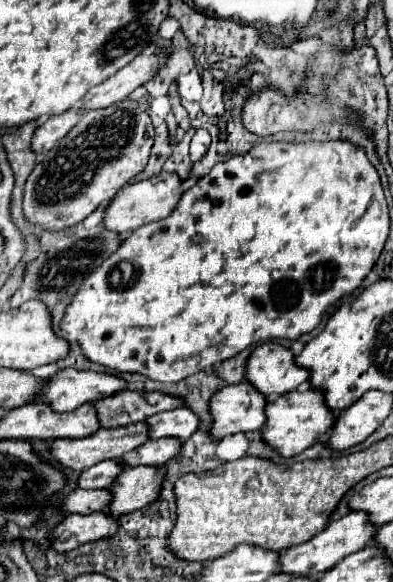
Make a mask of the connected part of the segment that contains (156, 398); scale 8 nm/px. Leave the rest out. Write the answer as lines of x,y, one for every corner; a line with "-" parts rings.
121,390
113,396
107,396
103,400
95,402
99,422
103,428
115,428
115,426
127,426
133,422
147,420
153,414
181,408
185,400
163,394
163,392
133,392
133,390

